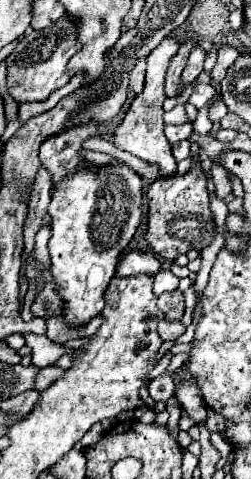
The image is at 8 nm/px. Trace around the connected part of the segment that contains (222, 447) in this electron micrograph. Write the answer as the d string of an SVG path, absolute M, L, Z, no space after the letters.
M210 433L210 443L212 443L212 447L220 453L220 457L228 459L228 455L230 455L230 445L224 441L224 435L220 435L220 433Z

